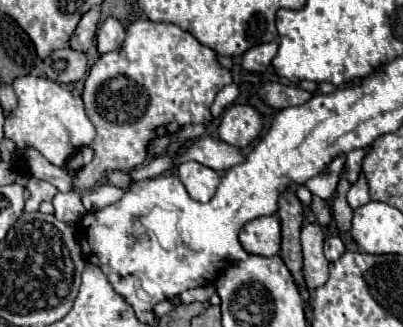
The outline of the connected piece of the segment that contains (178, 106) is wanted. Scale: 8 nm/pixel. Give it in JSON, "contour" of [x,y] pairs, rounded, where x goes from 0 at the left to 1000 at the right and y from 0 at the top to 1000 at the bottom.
{"contour":[[[367,55],[333,61],[313,86],[313,122],[298,147],[298,190],[303,190],[303,232],[313,239],[223,239],[228,226],[218,226],[213,239],[203,306],[208,306],[208,330],[213,330],[223,373],[238,385],[238,422],[228,434],[233,483],[218,508],[208,508],[194,526],[203,563],[184,563],[174,587],[134,599],[129,612],[134,661],[154,679],[194,679],[213,654],[213,636],[203,630],[203,606],[243,581],[248,569],[258,569],[253,557],[258,557],[263,526],[283,526],[283,520],[318,526],[328,514],[352,508],[362,489],[367,440],[387,428],[392,416],[402,416],[407,404],[437,410],[442,398],[471,379],[521,385],[526,373],[521,324],[541,275],[551,275],[561,257],[576,251],[576,220],[546,202],[541,165],[526,147],[496,135],[471,98],[457,98],[452,86],[432,73],[377,67]]]}

